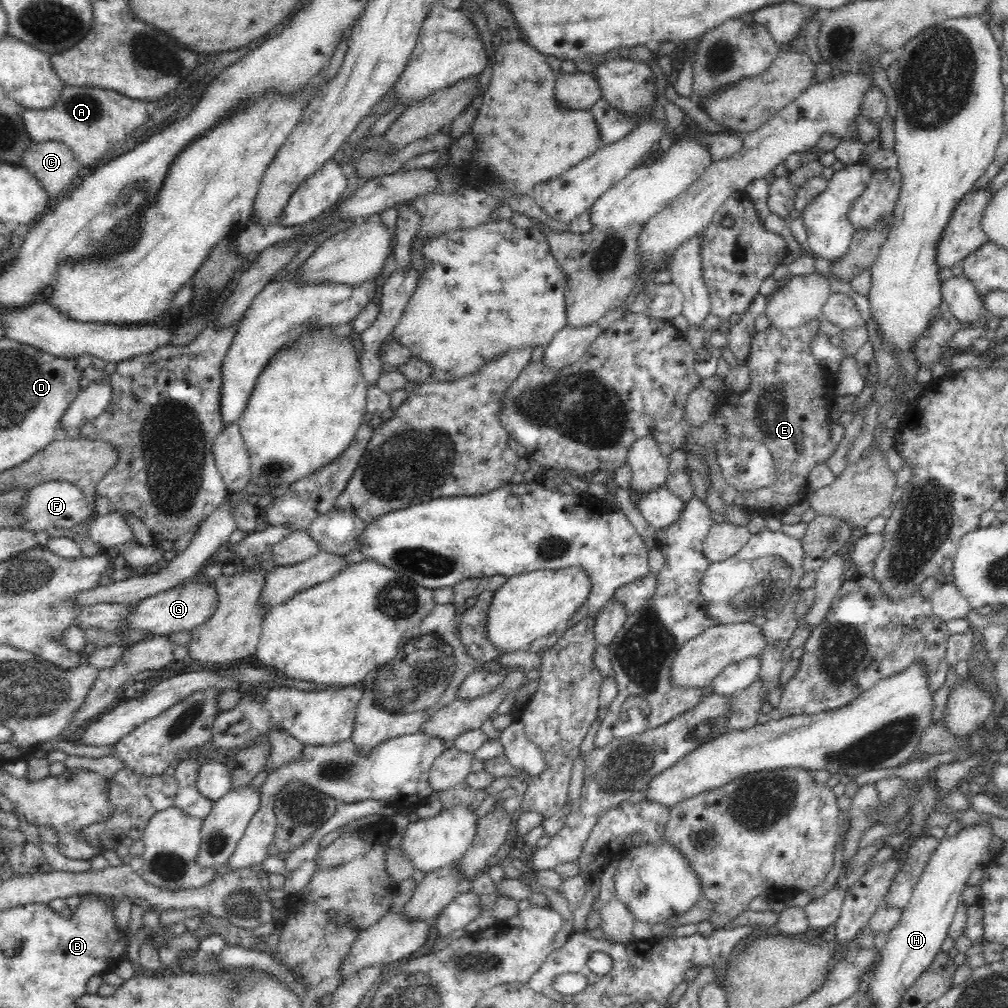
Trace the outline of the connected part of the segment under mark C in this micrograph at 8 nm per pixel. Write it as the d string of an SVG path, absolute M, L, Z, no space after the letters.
M58 141L32 143L25 151L21 160L24 168L28 169L46 190L48 196L60 196L70 182L78 174L79 162L74 158L72 151Z

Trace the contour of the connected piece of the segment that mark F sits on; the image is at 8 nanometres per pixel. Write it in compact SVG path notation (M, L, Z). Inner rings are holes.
M46 481L28 490L25 504L19 509L24 522L22 526L10 526L10 529L22 529L34 534L38 531L47 531L49 528L73 529L90 515L85 495L72 482Z

